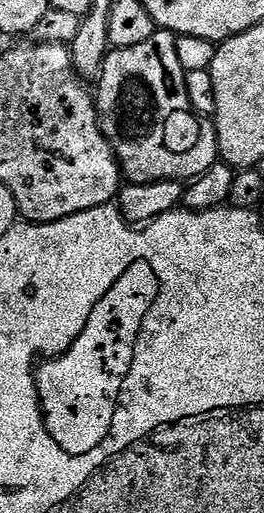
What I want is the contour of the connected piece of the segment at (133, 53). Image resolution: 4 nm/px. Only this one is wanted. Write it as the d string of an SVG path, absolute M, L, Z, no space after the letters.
M158 31L146 39L146 43L138 43L138 47L126 47L125 49L112 49L106 60L104 60L104 69L98 78L99 89L95 92L96 112L100 116L100 129L104 132L104 137L112 145L116 153L116 161L120 165L120 171L125 182L137 185L138 183L158 183L159 181L183 181L185 183L197 179L220 157L220 144L216 134L216 122L212 119L205 119L199 113L194 111L190 103L190 95L186 95L186 73L182 63L178 63L178 47L176 46L177 34L167 31Z

